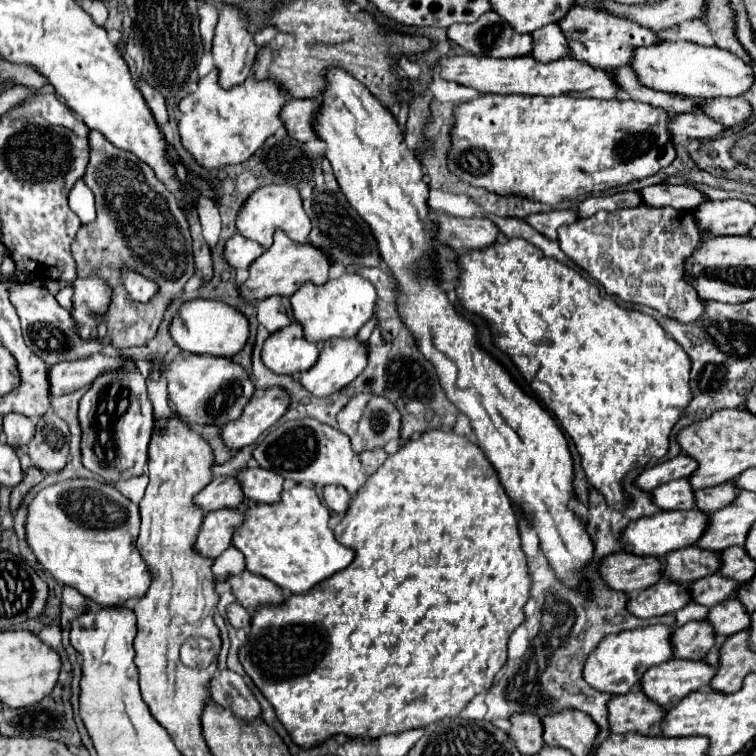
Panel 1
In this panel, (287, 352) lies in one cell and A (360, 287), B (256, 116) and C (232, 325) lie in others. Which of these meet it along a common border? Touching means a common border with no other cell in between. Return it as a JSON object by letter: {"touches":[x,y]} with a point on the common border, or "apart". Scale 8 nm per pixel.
{"A":{"touches":[303,332]},"B":"apart","C":"apart"}

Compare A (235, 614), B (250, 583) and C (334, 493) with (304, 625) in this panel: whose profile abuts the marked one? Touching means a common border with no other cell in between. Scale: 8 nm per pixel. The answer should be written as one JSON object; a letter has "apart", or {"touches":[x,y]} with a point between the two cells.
{"A":{"touches":[250,621]},"B":{"touches":[270,603]},"C":{"touches":[348,505]}}

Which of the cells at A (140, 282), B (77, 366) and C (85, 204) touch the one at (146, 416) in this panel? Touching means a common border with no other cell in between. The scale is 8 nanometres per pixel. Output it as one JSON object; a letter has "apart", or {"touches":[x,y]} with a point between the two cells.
{"A":"apart","B":{"touches":[108,371]},"C":"apart"}

